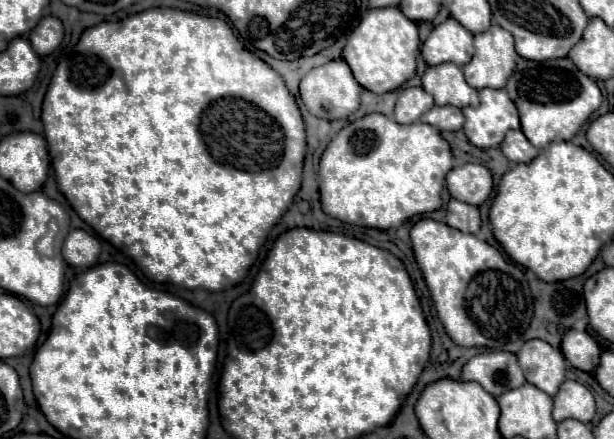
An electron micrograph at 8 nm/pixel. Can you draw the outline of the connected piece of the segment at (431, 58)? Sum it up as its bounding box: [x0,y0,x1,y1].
[421,18,473,66]

